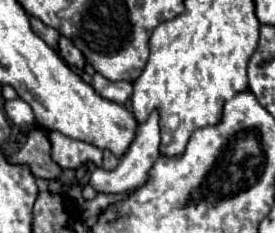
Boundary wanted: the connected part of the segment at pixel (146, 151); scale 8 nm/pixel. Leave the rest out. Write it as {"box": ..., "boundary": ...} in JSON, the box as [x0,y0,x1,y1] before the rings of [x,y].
{"box":[88,111,160,193],"boundary":[[[152,111],[148,121],[138,125],[136,137],[130,143],[130,147],[126,149],[126,153],[120,157],[116,169],[106,171],[102,167],[92,169],[88,185],[94,187],[96,193],[128,193],[134,187],[138,187],[138,183],[142,183],[142,179],[146,179],[146,171],[150,171],[150,167],[154,165],[154,161],[158,159],[158,147],[160,147],[160,127],[158,127],[158,113]]]}

